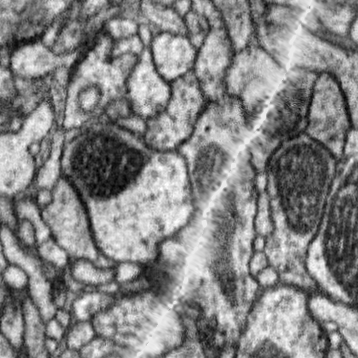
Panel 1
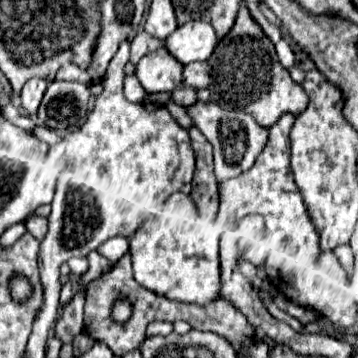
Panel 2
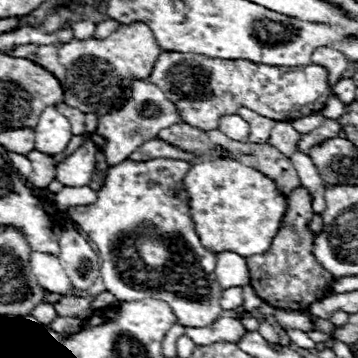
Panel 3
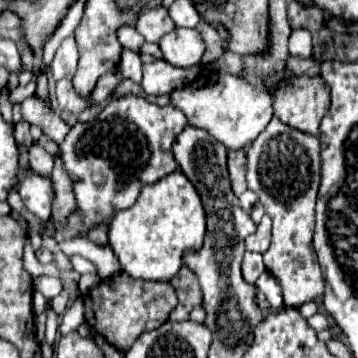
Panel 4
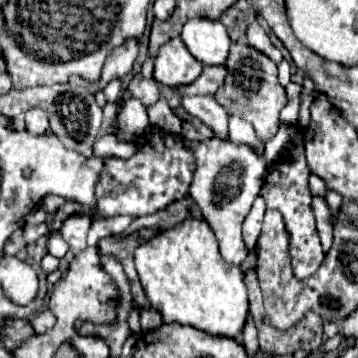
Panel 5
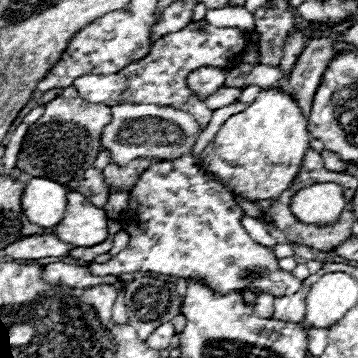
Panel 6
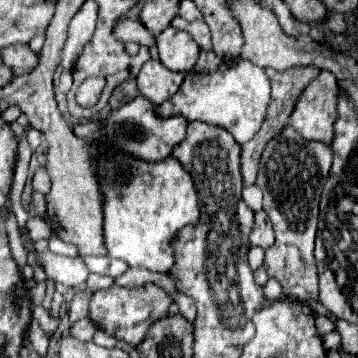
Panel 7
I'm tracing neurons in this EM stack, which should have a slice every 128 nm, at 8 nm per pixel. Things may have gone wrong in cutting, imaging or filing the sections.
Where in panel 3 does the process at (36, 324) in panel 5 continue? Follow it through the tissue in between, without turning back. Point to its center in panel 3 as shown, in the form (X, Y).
(295, 319)

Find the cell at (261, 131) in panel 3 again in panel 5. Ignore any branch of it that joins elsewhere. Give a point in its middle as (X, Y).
(353, 271)

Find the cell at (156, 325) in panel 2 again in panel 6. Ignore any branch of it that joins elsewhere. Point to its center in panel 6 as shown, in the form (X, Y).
(333, 162)

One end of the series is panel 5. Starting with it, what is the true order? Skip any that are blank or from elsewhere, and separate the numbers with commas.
5, 6, 2, 3, 4, 7, 1

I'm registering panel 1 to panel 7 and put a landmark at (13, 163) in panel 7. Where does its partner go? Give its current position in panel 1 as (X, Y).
(10, 168)

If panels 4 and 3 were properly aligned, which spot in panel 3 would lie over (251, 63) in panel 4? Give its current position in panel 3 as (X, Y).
(86, 79)

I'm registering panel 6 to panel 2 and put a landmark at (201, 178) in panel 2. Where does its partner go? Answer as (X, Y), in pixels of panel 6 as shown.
(172, 152)

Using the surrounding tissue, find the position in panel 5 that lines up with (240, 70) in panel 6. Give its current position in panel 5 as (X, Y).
(262, 272)

